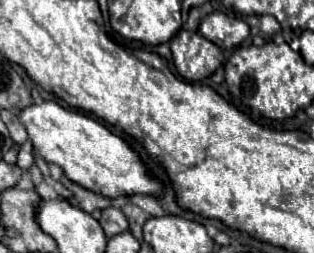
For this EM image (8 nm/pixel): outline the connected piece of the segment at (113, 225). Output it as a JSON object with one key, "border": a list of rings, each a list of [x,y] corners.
{"border":[[[106,207],[106,209],[102,209],[100,225],[102,225],[106,237],[118,235],[118,233],[122,233],[122,231],[128,229],[128,221],[126,221],[126,217],[124,217],[122,211],[116,209],[116,207]]]}

